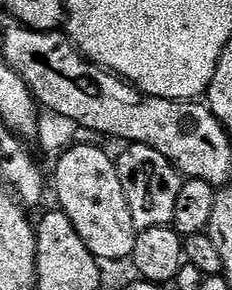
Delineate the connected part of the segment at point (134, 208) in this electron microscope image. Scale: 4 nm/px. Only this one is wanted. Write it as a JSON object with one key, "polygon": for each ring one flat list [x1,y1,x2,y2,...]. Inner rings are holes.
{"polygon":[[138,142,126,145,121,155,116,155,119,184,123,184,123,196,127,196,127,208,131,208,131,220,138,232,147,228,172,226,175,216,175,203,179,200,183,176,155,148]]}

